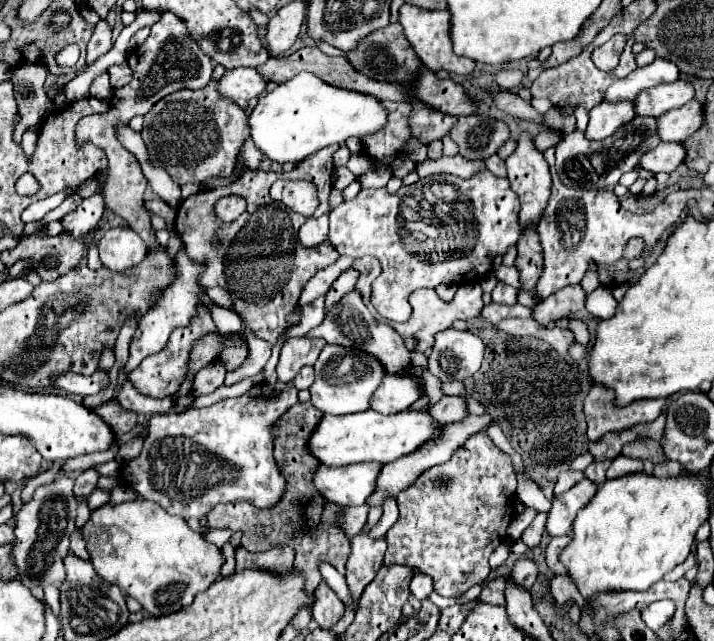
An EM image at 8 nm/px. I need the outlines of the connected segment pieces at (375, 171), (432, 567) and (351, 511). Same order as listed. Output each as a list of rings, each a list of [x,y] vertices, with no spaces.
[[[379,165],[363,174],[359,181],[362,188],[378,189],[385,187],[391,176],[392,172],[389,168]]]
[[[485,431],[472,435],[454,456],[436,468],[426,470],[418,480],[404,492],[398,494],[400,518],[386,534],[388,550],[384,564],[416,566],[434,580],[434,590],[444,598],[458,598],[474,584],[484,584],[492,572],[488,556],[506,538],[506,528],[514,516],[512,496],[516,494],[516,474],[508,454],[498,450]]]
[[[366,504],[342,510],[338,520],[340,520],[340,526],[344,528],[348,540],[352,540],[362,530],[362,526],[366,524],[366,516],[368,516],[368,506]]]

